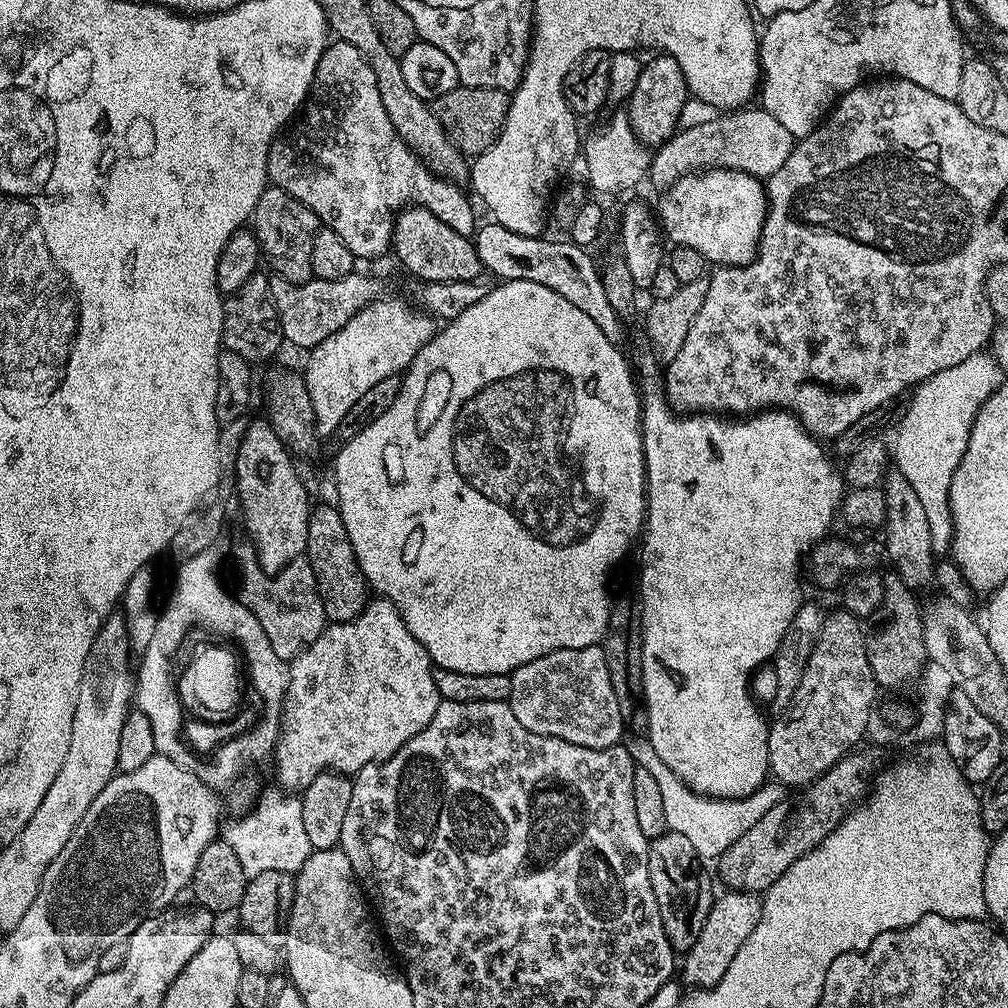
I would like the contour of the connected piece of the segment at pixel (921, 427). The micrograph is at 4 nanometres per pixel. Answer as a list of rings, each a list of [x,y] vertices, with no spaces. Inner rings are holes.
[[[987,351],[970,354],[950,370],[938,370],[928,380],[916,385],[912,401],[900,420],[894,444],[894,468],[914,486],[930,522],[930,532],[936,532],[936,516],[952,516],[948,505],[950,482],[954,470],[966,454],[970,430],[981,404],[995,394],[1002,379],[1002,369],[996,357]]]

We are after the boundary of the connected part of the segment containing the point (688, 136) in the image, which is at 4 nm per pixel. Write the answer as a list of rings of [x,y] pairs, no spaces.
[[[763,106],[752,107],[728,110],[716,115],[710,122],[702,122],[702,126],[677,131],[676,135],[655,149],[650,160],[650,180],[667,186],[695,170],[710,168],[731,168],[738,172],[749,172],[757,178],[774,175],[782,167],[782,162],[790,158],[794,137]]]

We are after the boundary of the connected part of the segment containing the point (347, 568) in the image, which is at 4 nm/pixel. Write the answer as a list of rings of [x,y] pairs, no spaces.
[[[335,503],[320,504],[317,508],[315,505],[309,511],[306,559],[314,570],[318,594],[324,603],[325,617],[331,623],[345,624],[346,621],[359,616],[370,602],[370,589],[360,569],[358,558],[354,554],[350,534],[346,534],[340,509]]]

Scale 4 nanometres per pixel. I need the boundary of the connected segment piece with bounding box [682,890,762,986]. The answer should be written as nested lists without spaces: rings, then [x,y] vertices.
[[[724,890],[713,899],[710,914],[706,914],[706,922],[702,926],[702,934],[698,934],[698,942],[690,946],[690,950],[683,953],[682,972],[684,968],[685,985],[711,986],[722,982],[722,974],[730,970],[730,962],[734,962],[734,954],[750,938],[750,930],[758,926],[760,921],[760,906],[762,903],[759,895],[750,892],[733,892]]]

